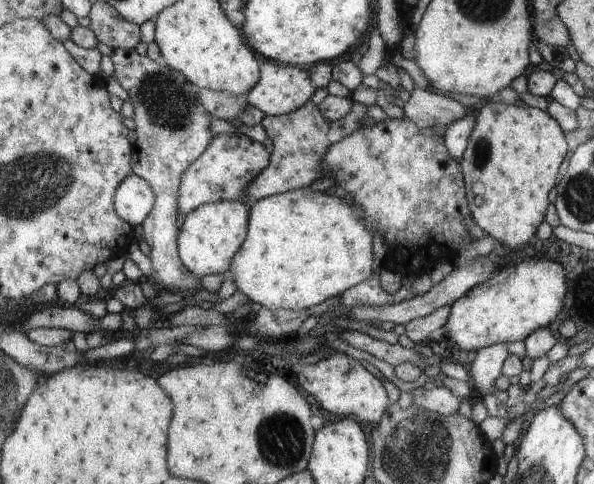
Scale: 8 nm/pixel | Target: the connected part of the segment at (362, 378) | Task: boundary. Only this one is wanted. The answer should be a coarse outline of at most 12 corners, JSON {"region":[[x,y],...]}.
{"region":[[347,354],[306,364],[298,384],[317,407],[376,426],[382,382]]}

